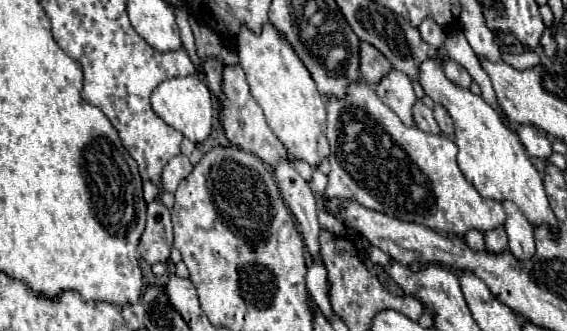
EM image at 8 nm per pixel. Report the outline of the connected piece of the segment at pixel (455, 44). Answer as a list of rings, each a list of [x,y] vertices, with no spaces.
[[[453,31],[453,33],[447,35],[447,39],[445,39],[445,51],[447,51],[449,59],[455,59],[457,63],[461,63],[461,65],[469,71],[469,75],[473,77],[473,81],[477,81],[477,85],[481,87],[481,97],[483,97],[487,103],[491,103],[491,107],[495,107],[495,111],[499,111],[503,123],[505,123],[507,127],[511,127],[511,123],[509,123],[505,111],[503,111],[501,105],[497,103],[497,97],[495,97],[493,87],[491,87],[491,81],[487,79],[487,73],[479,67],[479,59],[477,59],[477,55],[473,53],[471,45],[467,43],[467,39],[465,39],[465,35],[463,35],[461,31]]]

